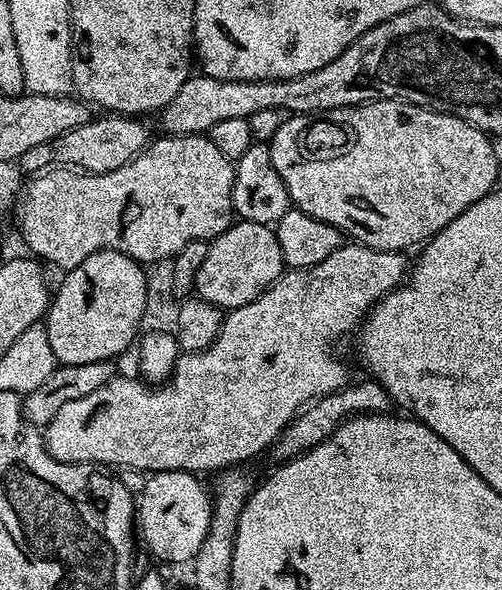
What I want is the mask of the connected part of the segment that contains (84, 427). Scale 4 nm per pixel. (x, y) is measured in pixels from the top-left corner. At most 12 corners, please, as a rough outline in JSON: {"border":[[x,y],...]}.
{"border":[[343,244],[223,317],[169,380],[44,427],[61,462],[221,472],[351,381],[405,253]]}

